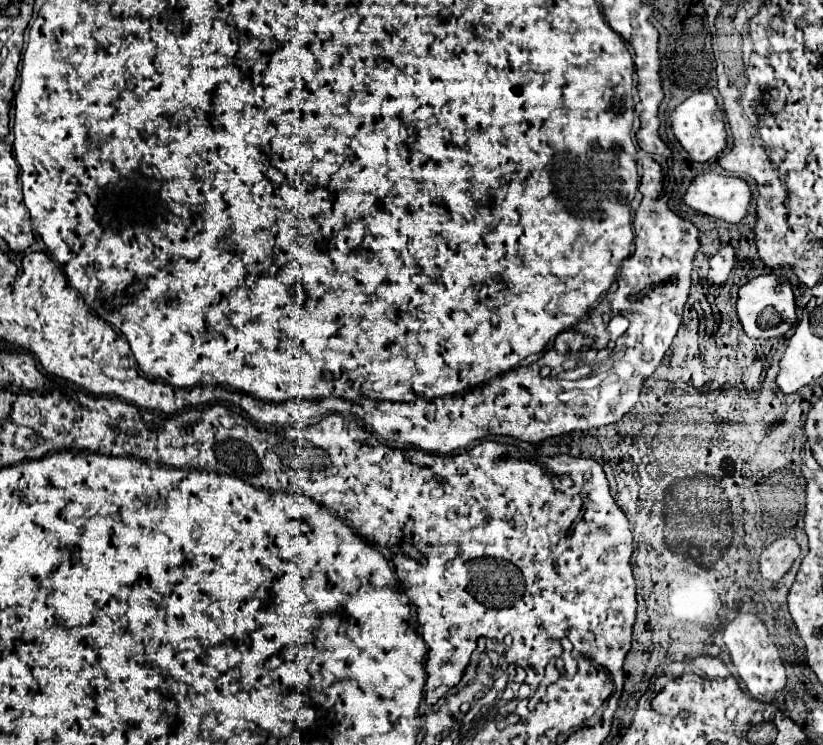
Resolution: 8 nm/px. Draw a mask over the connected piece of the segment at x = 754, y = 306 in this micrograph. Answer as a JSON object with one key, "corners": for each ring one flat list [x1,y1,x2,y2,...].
{"corners":[[767,274,757,276,739,288,737,300,737,316,743,324,743,330,751,338,775,338,785,336,797,322,797,306,795,294,791,290,791,282,783,274]]}

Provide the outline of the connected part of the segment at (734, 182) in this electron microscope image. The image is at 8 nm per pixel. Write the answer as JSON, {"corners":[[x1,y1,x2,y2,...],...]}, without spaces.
{"corners":[[699,174,685,194,685,204,701,214,741,222,751,204,751,186,743,178,721,174]]}

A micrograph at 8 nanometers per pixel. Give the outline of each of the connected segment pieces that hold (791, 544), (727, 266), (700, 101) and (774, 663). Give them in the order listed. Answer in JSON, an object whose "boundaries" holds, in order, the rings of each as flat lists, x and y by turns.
{"boundaries":[[[779,538,763,550,759,558,759,572,763,574,763,578,771,582,779,582,789,572,789,568,793,566,799,554,801,554,801,548,797,540]],[[725,246,725,248,721,248,713,258,711,258,711,268,709,268,709,276,711,276,711,280,715,282,715,284,723,284,727,278,729,278,729,274,731,274,731,270,733,270,733,266,735,266,735,248,733,246]],[[695,92,683,104,679,104,677,110,673,110,673,114,671,114,673,134,679,140,679,144,687,150,691,160,695,160,695,162,709,162,717,154,721,154,721,150,727,144,723,116,725,114,719,108,719,104,717,104,717,100,713,98,711,92]],[[745,612,739,614,735,620,731,620,723,632,725,646,729,648,729,656,745,682,749,694,755,698,759,694,775,694,777,690,783,690,787,684,787,674,785,674,785,662,779,656,779,648,773,644,769,638,769,632,765,624,759,620,759,616]]]}

